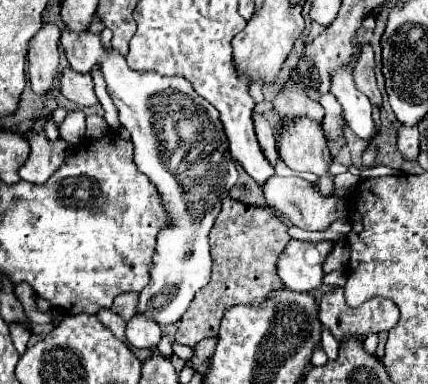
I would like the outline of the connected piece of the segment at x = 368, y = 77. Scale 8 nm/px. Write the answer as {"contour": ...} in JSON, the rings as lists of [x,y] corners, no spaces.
{"contour":[[[369,44],[363,46],[359,62],[353,64],[353,72],[355,72],[357,88],[361,88],[361,92],[371,100],[373,106],[381,108],[381,94],[377,90],[377,82],[375,82],[375,74],[373,74],[373,50]]]}

